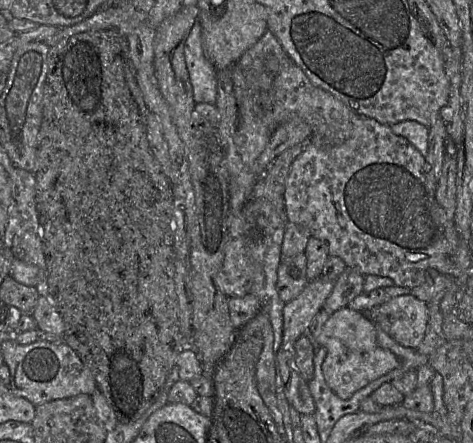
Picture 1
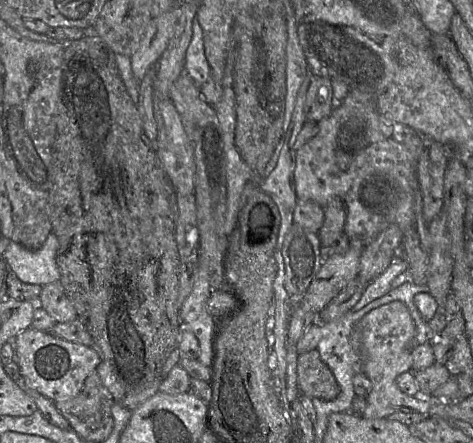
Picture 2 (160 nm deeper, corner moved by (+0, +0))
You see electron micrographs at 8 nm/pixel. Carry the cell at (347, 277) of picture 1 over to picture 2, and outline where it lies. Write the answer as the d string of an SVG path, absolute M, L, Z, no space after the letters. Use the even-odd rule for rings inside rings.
M396 224L387 226L368 243L361 255L357 279L367 285L378 277L401 251L402 231Z

